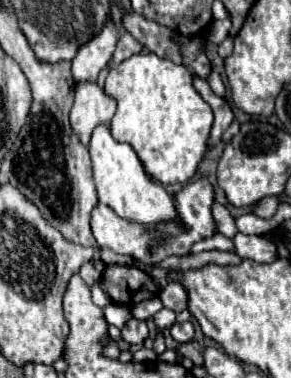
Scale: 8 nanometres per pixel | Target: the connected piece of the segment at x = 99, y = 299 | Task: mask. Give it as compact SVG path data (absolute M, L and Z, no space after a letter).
M95 281L95 283L93 283L91 293L93 293L93 303L95 303L95 305L105 307L105 305L109 305L109 303L111 303L109 295L107 295L107 293L103 291L103 287L101 287L101 281Z

